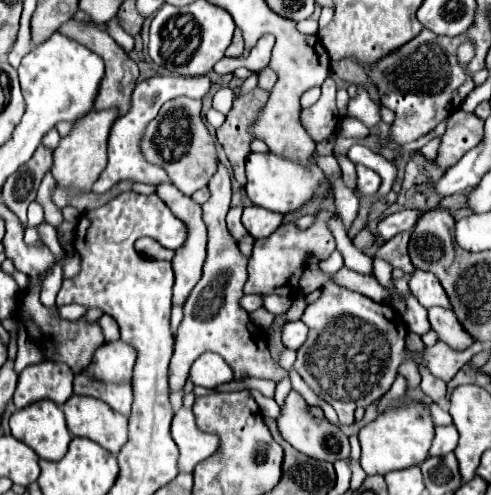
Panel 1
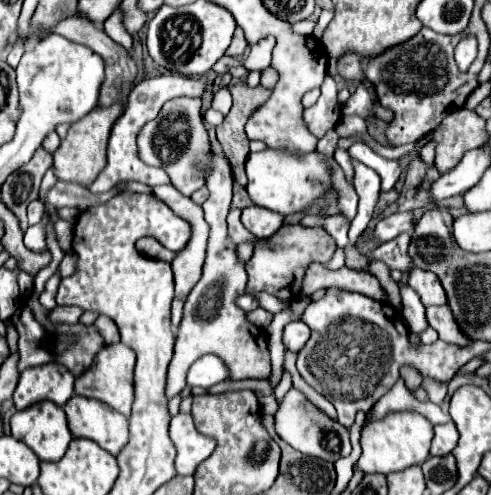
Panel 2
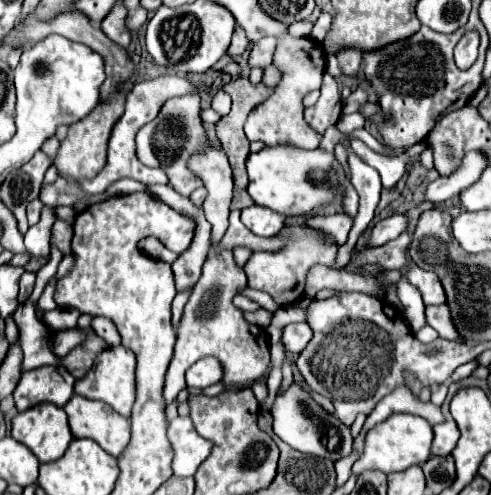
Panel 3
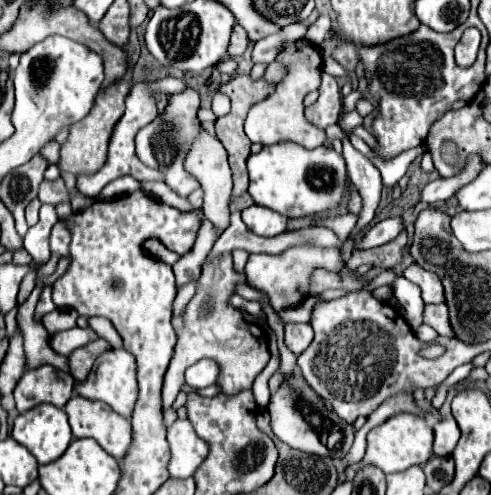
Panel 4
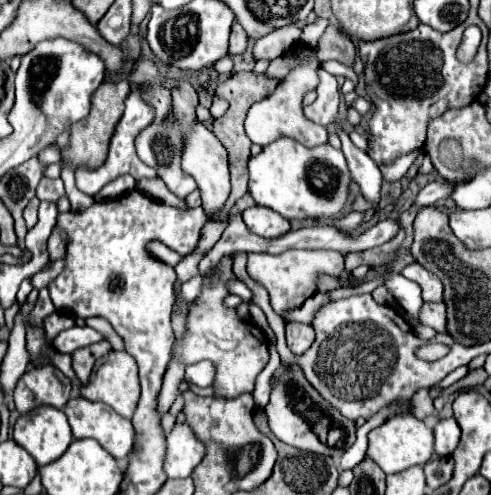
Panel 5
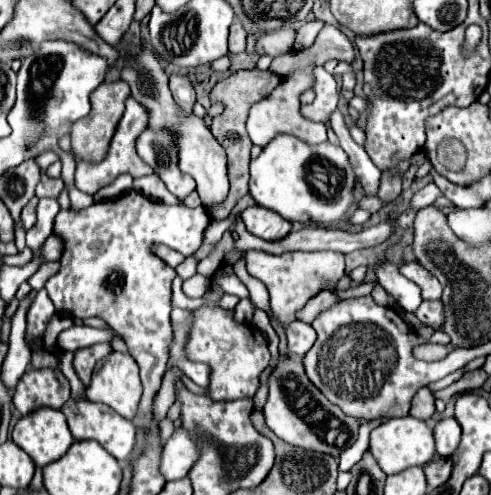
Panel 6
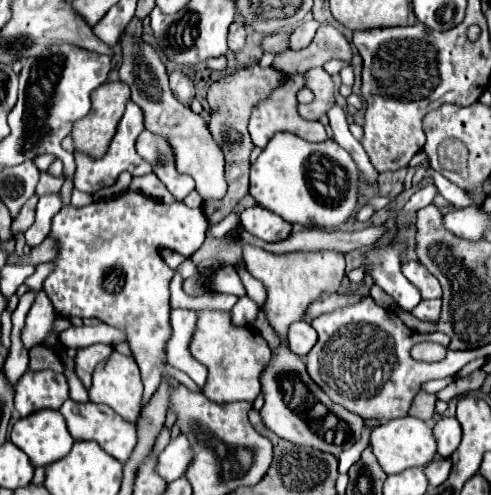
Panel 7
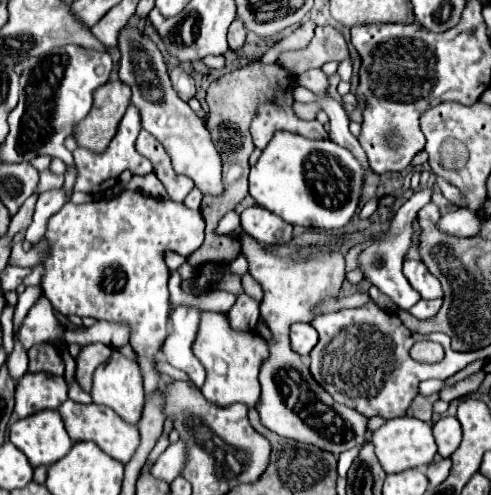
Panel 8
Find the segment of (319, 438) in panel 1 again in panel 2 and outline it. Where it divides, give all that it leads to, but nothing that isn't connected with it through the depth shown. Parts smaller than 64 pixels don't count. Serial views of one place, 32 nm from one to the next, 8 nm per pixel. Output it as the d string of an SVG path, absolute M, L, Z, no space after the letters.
M290 390L284 400L280 402L280 408L276 412L276 432L278 436L288 442L292 448L300 450L302 454L308 454L312 458L336 462L338 458L344 458L350 454L350 438L348 430L340 426L340 422L330 420L322 410L318 410L314 404L306 400L306 396L298 390Z

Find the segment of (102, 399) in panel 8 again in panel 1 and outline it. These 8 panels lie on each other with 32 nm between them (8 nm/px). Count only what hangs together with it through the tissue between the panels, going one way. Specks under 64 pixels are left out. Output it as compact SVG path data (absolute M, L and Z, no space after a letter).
M106 342L102 344L96 354L92 356L92 362L88 368L84 368L80 374L74 376L74 394L84 394L84 396L94 396L98 400L104 400L110 408L114 408L120 414L130 414L132 406L132 368L136 362L136 350L122 342Z

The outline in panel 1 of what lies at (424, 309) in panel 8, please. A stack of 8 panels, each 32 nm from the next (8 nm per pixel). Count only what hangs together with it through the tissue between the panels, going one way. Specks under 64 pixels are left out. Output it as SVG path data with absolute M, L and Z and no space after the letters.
M430 308L430 324L438 334L438 340L448 344L452 350L466 350L474 344L474 338L462 328L456 314L446 308Z

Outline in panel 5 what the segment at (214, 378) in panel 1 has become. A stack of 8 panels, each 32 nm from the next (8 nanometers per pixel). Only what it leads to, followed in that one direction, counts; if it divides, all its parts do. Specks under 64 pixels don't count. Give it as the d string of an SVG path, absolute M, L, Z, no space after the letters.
M204 360L186 366L186 382L194 386L212 386L215 376L215 367L212 362Z

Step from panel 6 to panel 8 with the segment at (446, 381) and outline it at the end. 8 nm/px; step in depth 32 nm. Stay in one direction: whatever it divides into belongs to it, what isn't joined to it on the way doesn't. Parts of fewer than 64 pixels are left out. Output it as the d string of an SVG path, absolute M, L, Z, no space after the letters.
M430 379L420 383L419 393L424 396L429 396L433 393L441 391L443 387L444 387L444 381L437 379Z

